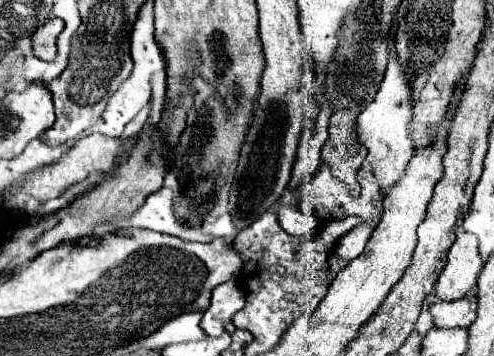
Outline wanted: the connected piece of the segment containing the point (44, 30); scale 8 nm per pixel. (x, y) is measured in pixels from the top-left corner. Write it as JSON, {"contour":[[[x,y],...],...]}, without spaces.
{"contour":[[[49,19],[45,25],[41,25],[33,33],[31,41],[33,41],[35,57],[45,59],[45,61],[53,61],[55,59],[55,53],[57,53],[55,41],[57,41],[57,35],[61,33],[61,29],[63,29],[61,19]]]}

